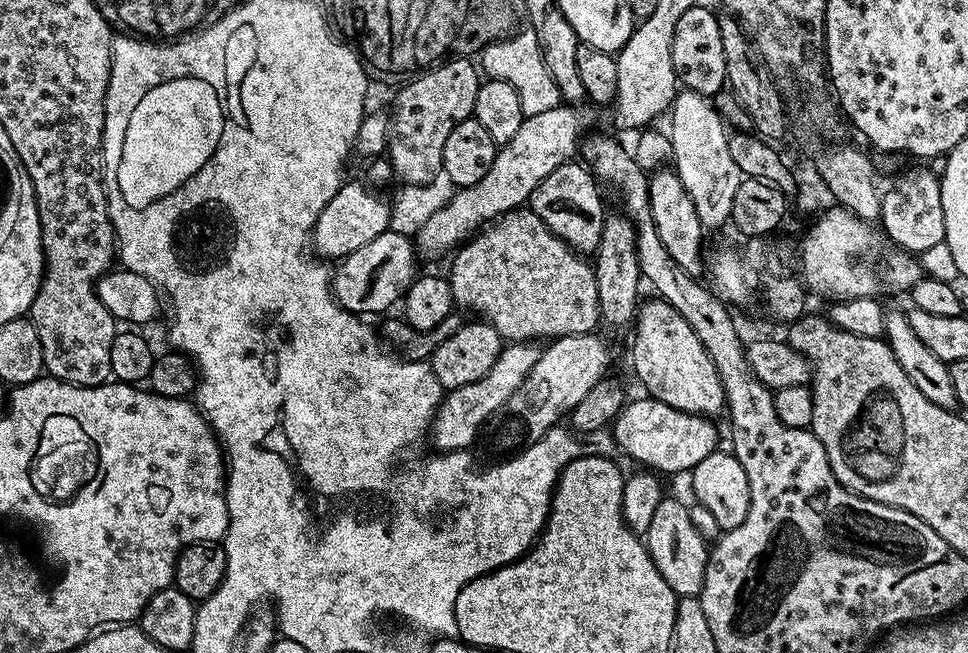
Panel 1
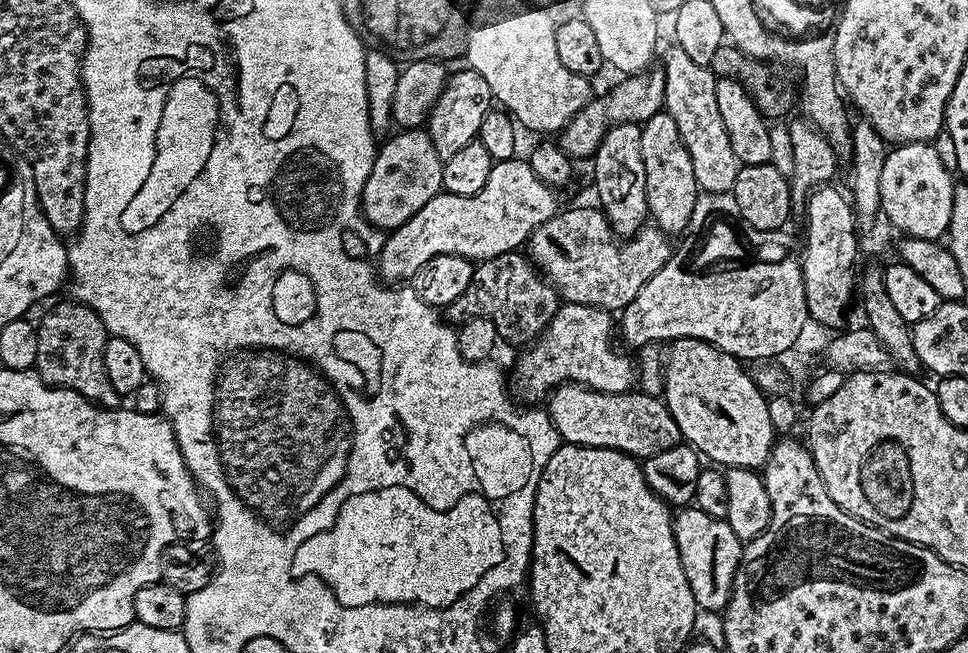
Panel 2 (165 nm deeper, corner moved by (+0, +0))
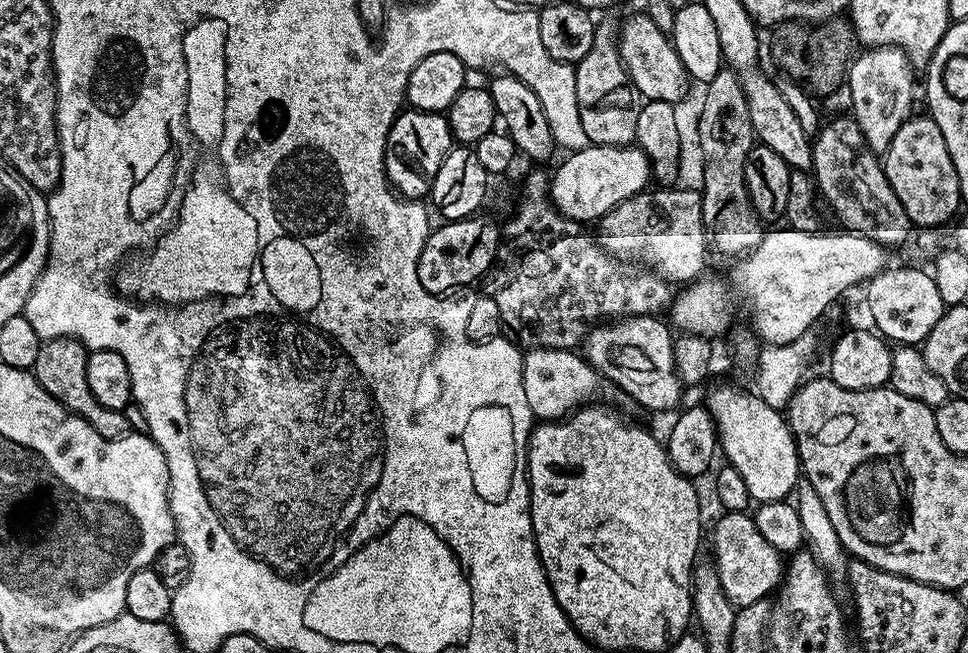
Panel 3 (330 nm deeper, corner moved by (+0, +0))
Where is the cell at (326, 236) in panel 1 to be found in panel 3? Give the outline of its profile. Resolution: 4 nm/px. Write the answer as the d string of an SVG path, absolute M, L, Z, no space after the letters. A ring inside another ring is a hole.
M401 111L392 121L392 129L388 131L386 138L384 172L388 176L388 183L405 200L423 201L431 193L438 166L442 166L446 154L453 146L447 115L438 112Z

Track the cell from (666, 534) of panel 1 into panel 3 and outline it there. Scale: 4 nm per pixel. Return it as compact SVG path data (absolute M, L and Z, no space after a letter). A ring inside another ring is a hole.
M728 512L712 528L712 552L716 555L714 567L722 582L722 590L730 603L745 608L759 600L768 600L779 589L786 571L785 561L762 533L755 519L744 512Z

